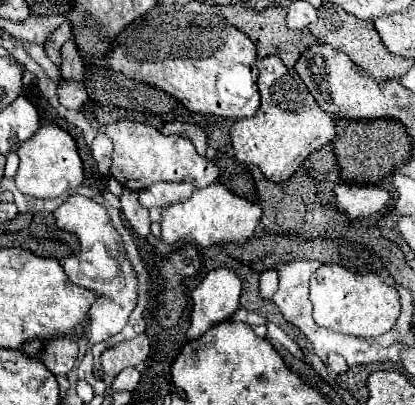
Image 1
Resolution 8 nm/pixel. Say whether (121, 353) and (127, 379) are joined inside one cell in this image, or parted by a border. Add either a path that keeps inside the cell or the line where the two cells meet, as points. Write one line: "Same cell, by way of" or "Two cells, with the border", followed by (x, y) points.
Two cells, with the border (116, 375), (120, 374), (120, 372), (122, 372), (122, 370), (125, 370), (126, 368), (137, 367)

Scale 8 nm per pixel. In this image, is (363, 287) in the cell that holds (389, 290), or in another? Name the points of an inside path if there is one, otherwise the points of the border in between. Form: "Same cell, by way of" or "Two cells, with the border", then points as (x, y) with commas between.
Same cell, by way of (367, 283)

